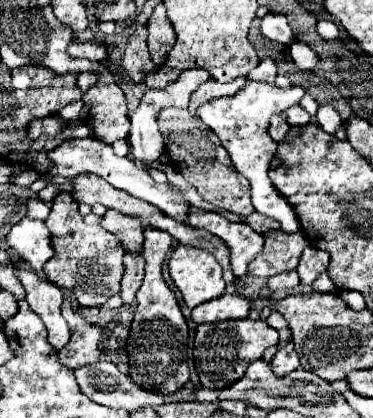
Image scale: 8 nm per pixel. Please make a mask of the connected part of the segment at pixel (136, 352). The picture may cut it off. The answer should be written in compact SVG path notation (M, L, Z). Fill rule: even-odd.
M144 229L144 251L142 257L146 261L146 277L136 295L138 307L132 321L132 331L128 337L128 365L130 377L140 387L150 387L150 391L178 391L188 381L188 365L186 365L186 341L188 341L188 325L180 311L180 305L166 285L162 277L162 263L170 253L172 237L164 231Z

